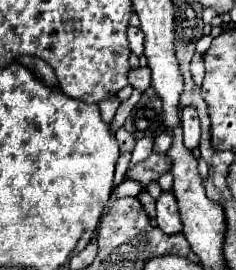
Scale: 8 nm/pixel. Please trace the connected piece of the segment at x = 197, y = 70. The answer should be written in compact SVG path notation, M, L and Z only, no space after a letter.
M194 54L192 58L192 78L194 82L200 86L202 78L204 78L204 62L202 62L202 54Z

